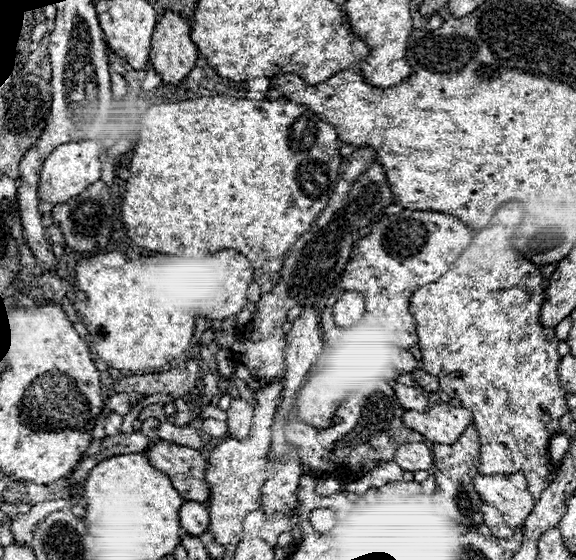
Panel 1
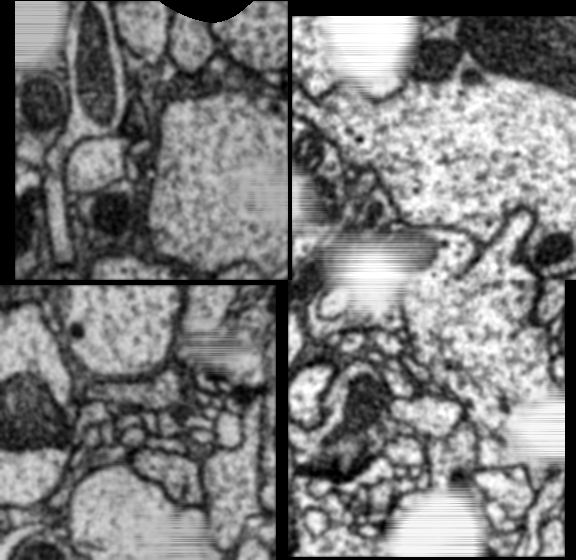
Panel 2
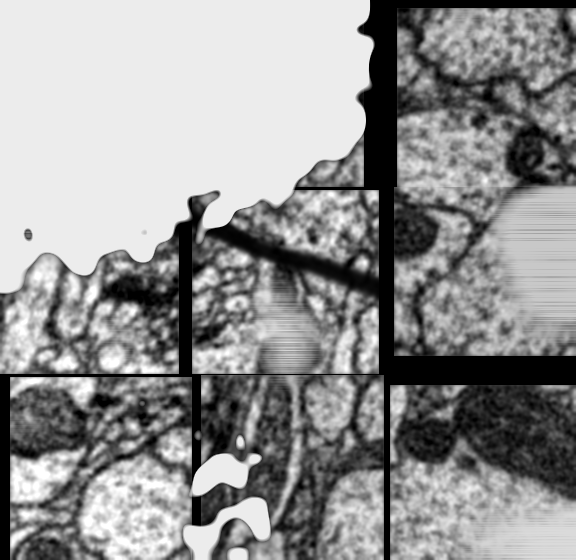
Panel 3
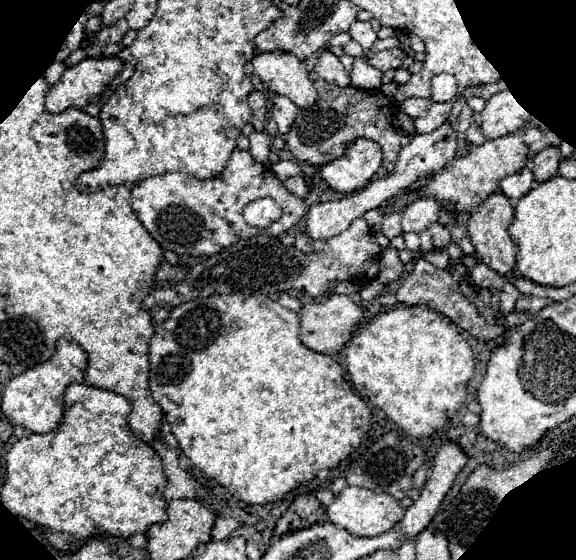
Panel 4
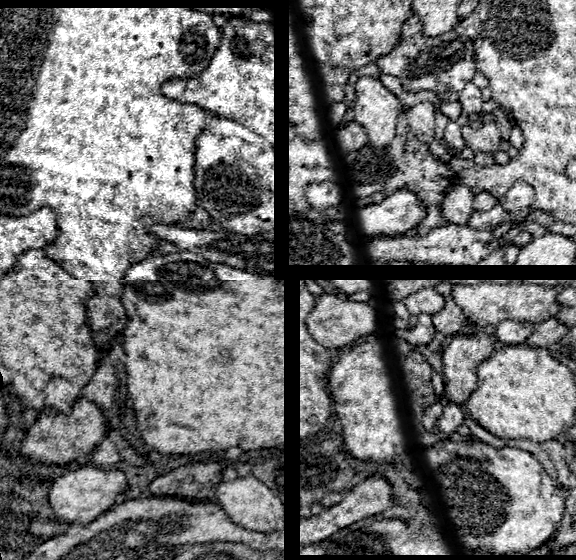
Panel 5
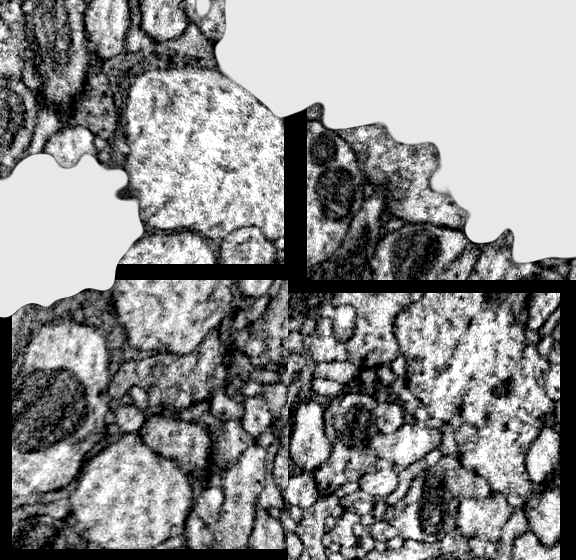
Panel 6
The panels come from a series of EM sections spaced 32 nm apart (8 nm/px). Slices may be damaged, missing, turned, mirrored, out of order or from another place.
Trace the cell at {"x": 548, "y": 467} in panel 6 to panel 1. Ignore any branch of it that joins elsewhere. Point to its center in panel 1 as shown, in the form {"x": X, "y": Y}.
{"x": 561, "y": 443}

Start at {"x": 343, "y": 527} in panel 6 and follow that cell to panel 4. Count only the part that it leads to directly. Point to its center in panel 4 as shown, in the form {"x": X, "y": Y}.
{"x": 393, "y": 57}

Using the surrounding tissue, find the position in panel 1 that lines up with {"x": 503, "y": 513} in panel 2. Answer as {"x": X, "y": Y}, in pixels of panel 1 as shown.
{"x": 502, "y": 520}

